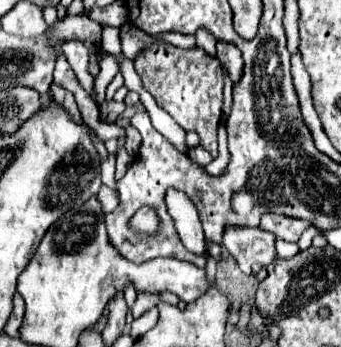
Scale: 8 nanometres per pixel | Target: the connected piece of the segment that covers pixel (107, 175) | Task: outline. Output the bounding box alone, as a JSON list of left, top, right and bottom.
[101,155,119,195]

